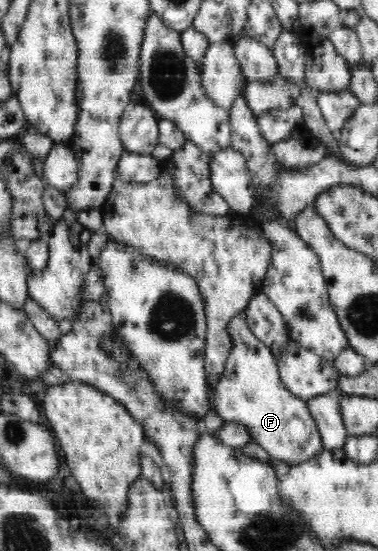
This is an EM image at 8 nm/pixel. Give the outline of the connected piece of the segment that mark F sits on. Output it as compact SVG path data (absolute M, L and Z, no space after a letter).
M243 313L230 320L228 333L233 341L233 348L226 360L225 370L219 376L219 382L215 387L214 412L217 412L224 421L243 425L251 433L252 440L267 451L270 462L279 460L295 465L317 456L324 446L316 422L309 412L307 401L287 391L287 388L280 382L279 365L271 349L249 329Z

